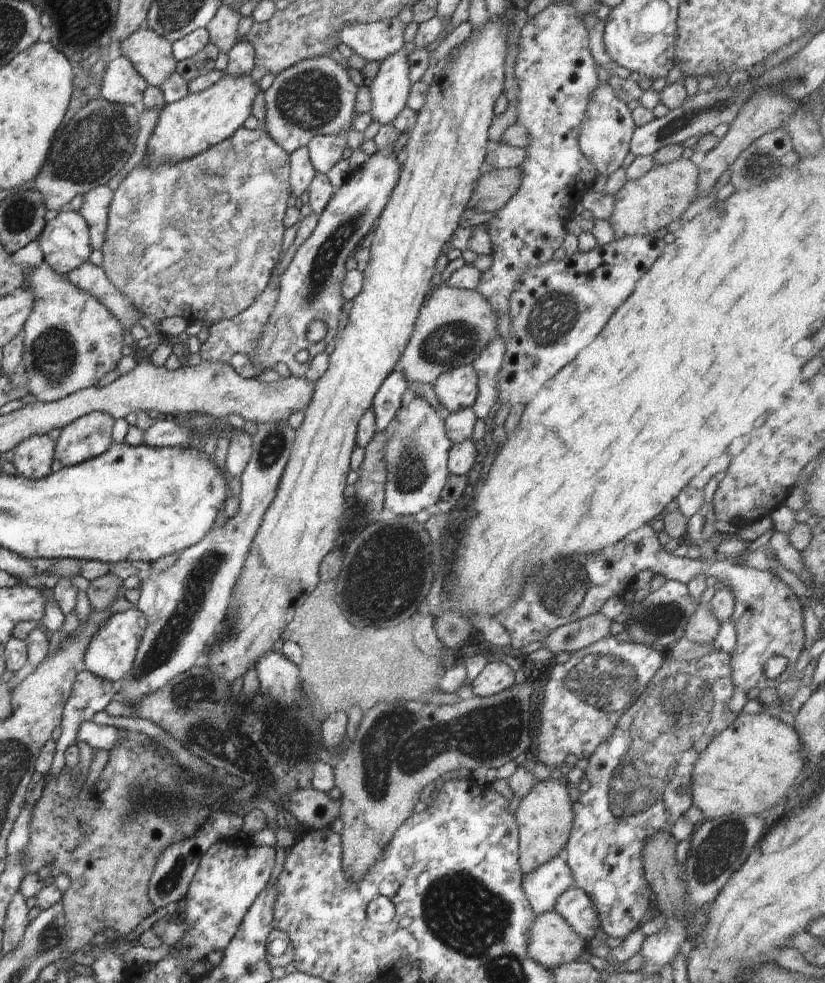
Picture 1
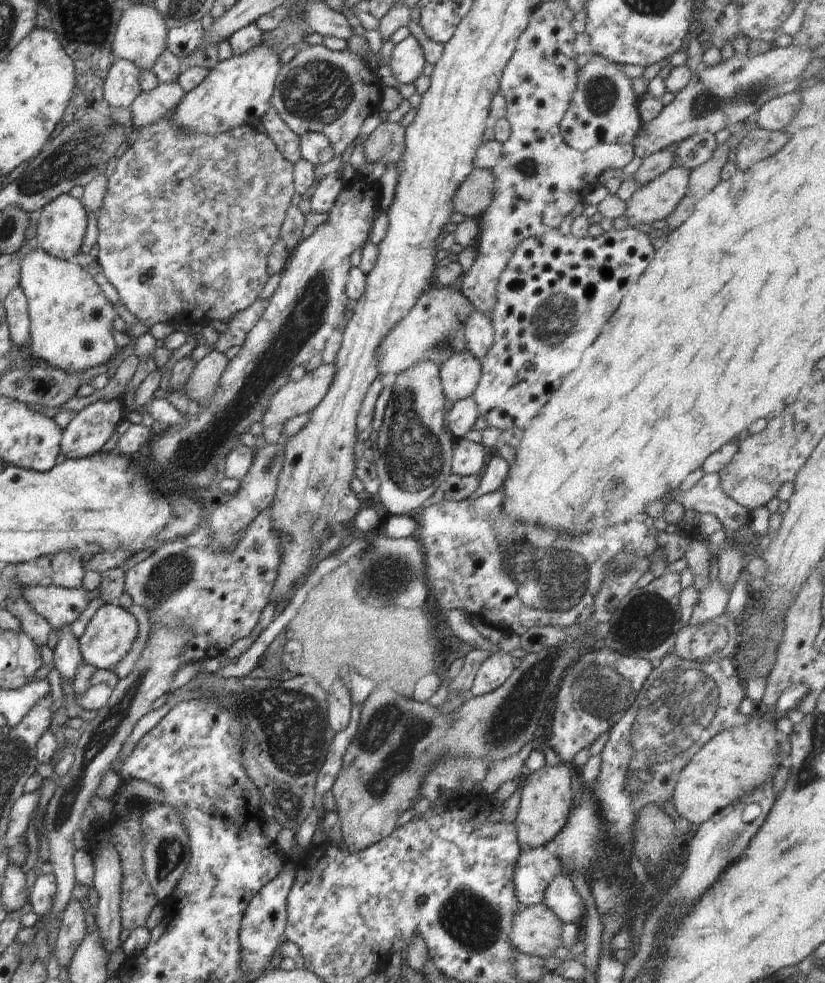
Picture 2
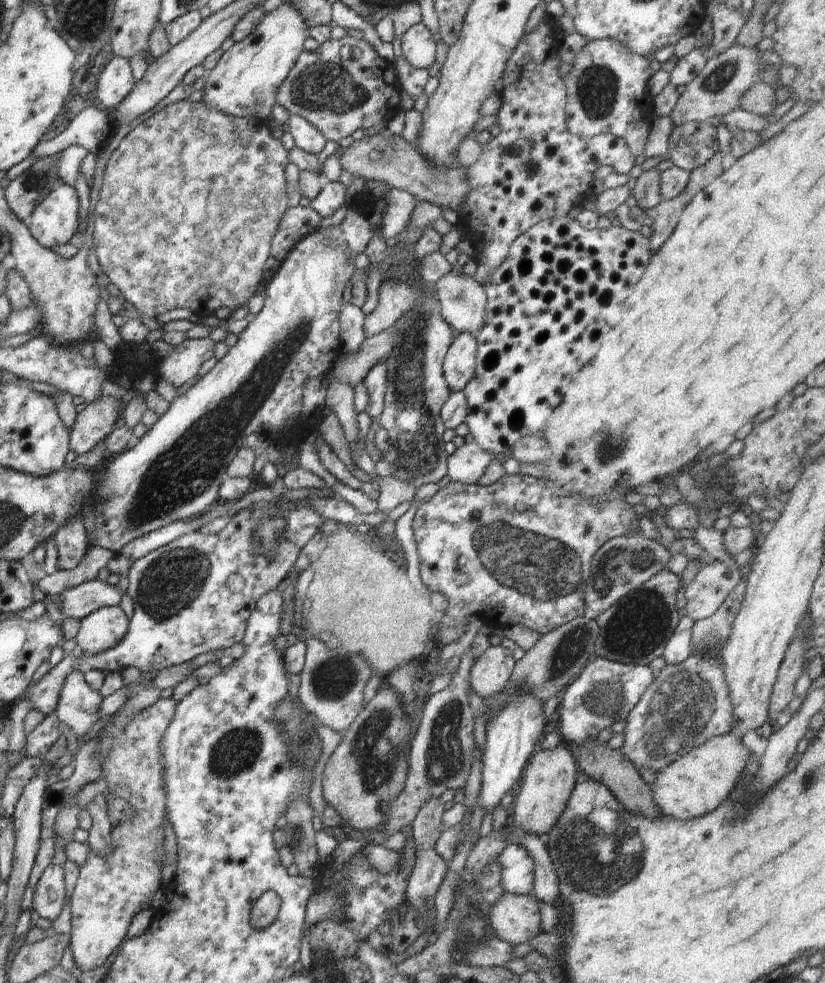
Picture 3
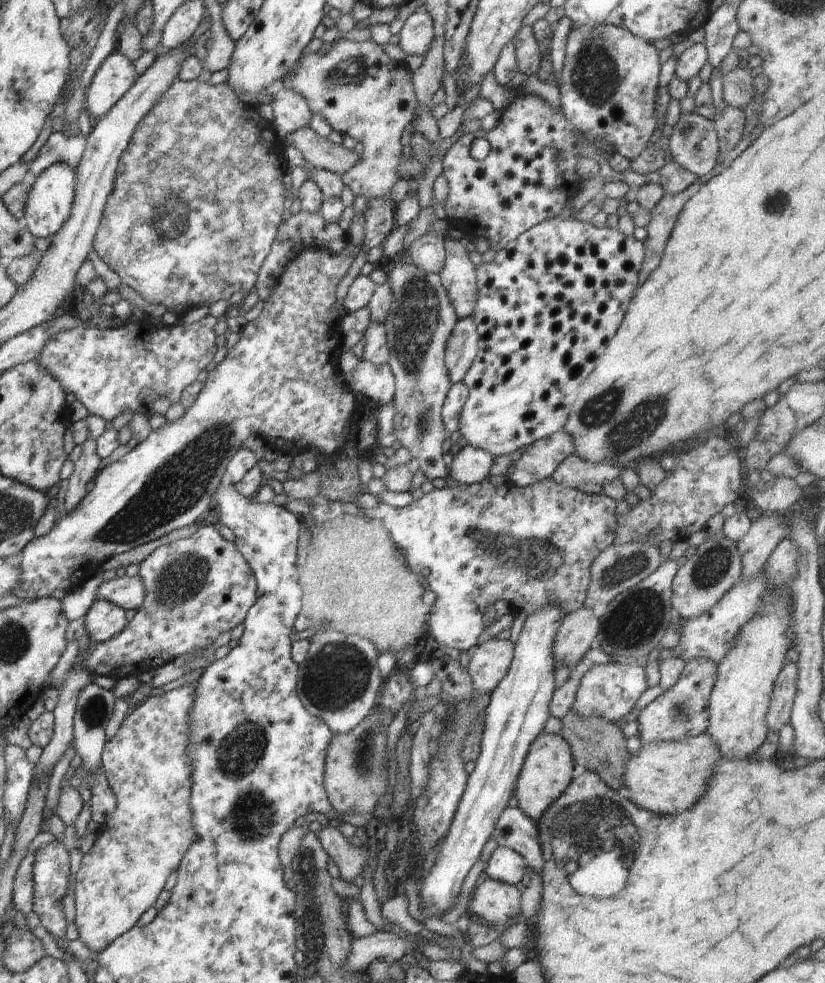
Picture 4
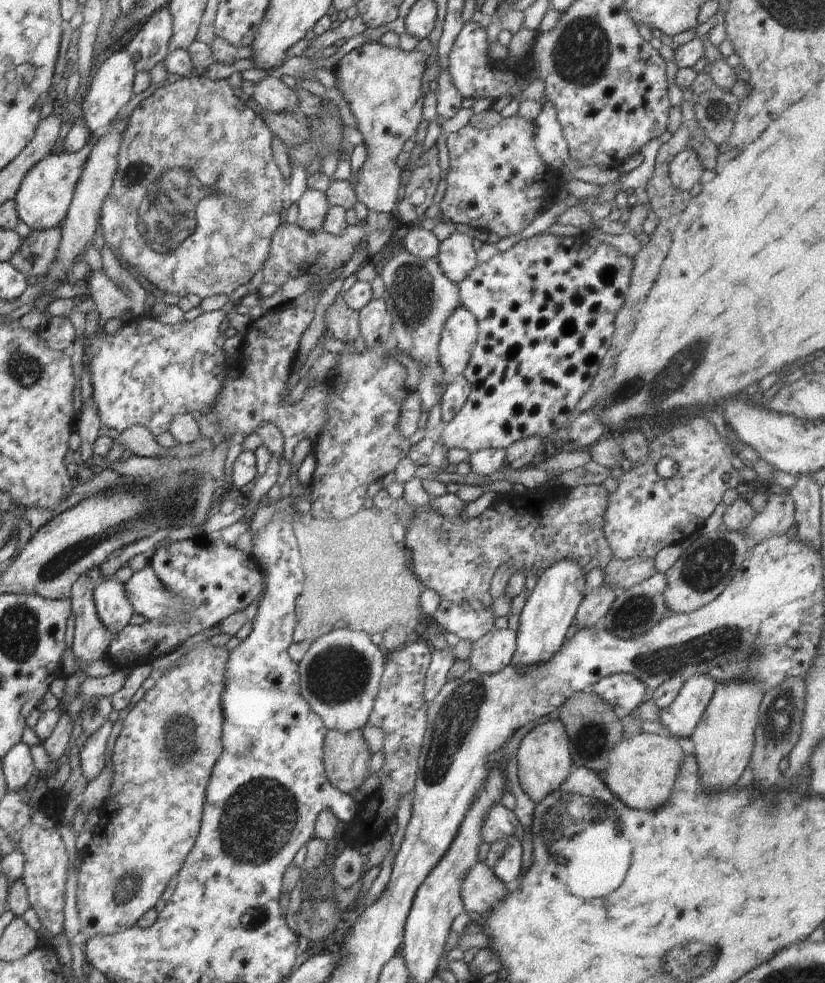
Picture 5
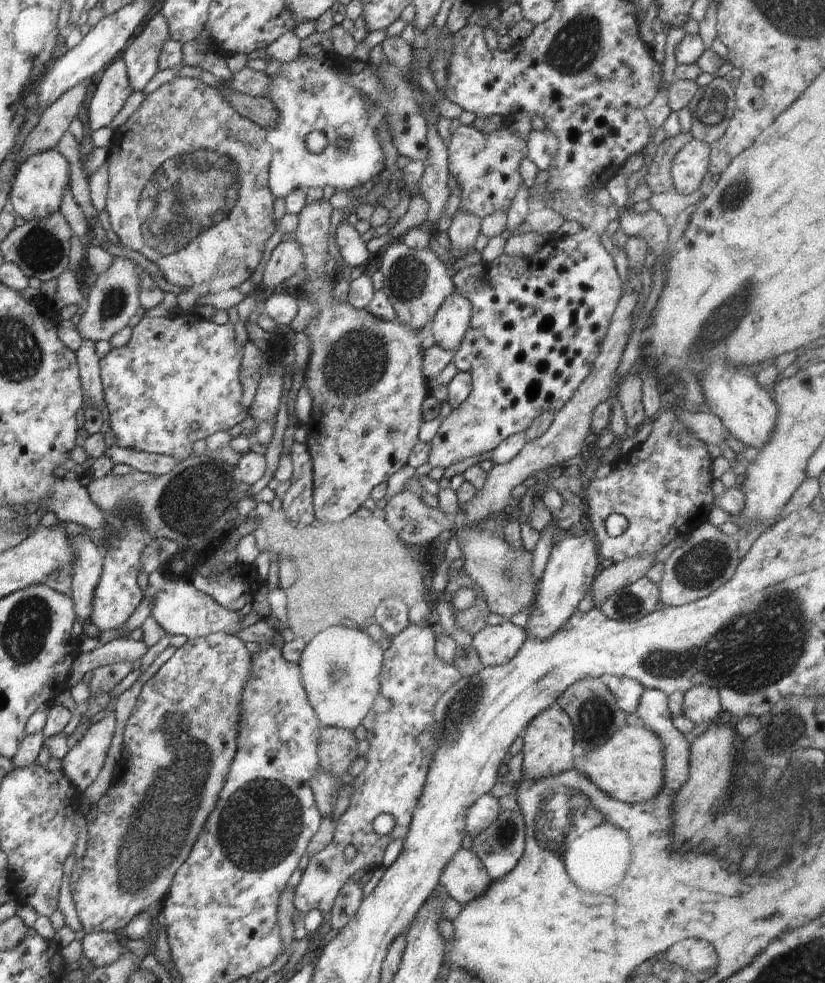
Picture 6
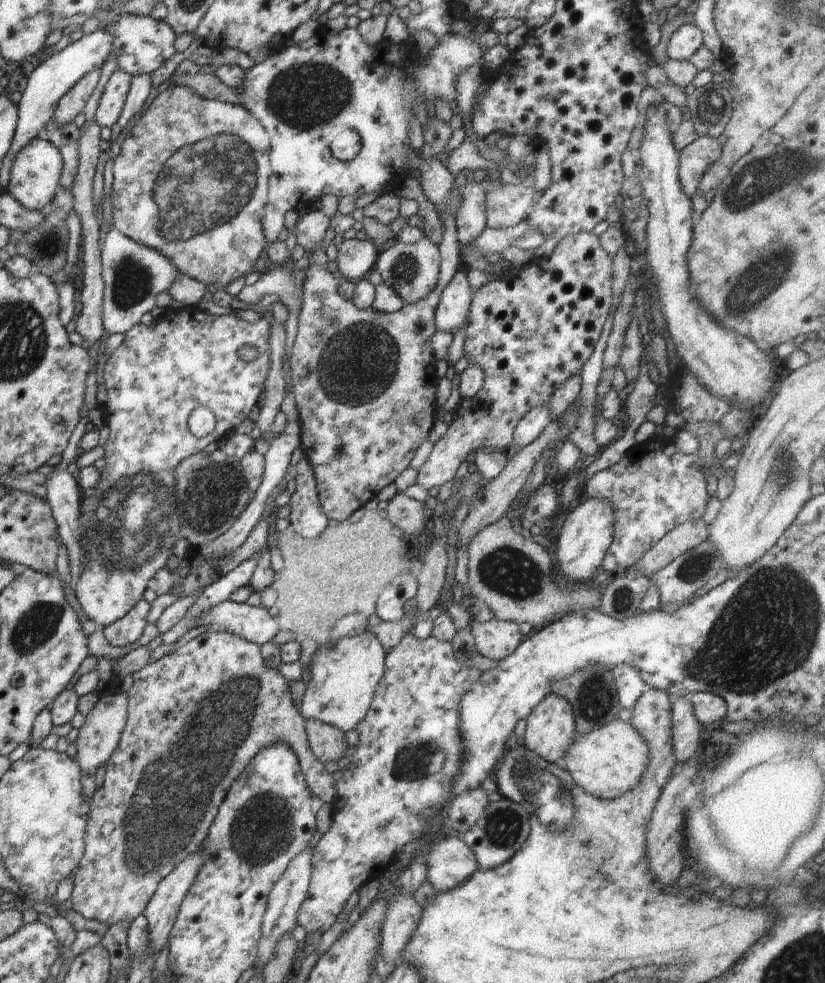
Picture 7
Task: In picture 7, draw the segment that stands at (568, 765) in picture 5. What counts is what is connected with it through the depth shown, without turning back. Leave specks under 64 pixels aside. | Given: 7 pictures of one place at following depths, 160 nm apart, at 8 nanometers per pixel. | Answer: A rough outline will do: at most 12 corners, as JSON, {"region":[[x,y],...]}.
{"region":[[550,692],[526,718],[525,748],[559,764],[574,741],[573,706]]}

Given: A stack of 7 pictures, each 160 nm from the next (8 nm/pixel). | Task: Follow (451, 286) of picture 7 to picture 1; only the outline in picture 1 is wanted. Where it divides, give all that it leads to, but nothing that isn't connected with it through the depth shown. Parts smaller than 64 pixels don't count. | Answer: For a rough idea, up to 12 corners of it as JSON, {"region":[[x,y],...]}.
{"region":[[472,365],[452,368],[432,384],[451,413],[476,402]]}

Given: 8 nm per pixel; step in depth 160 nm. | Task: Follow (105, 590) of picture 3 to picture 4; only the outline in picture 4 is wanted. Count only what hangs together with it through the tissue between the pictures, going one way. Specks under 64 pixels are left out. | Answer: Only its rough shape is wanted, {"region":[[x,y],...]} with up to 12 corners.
{"region":[[139,576],[100,584],[95,601],[138,610],[145,597]]}

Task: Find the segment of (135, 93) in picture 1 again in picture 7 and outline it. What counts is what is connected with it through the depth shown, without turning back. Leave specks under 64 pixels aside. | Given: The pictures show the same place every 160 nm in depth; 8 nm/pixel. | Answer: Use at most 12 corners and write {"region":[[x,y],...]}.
{"region":[[110,76],[96,110],[98,126],[117,124],[132,77]]}

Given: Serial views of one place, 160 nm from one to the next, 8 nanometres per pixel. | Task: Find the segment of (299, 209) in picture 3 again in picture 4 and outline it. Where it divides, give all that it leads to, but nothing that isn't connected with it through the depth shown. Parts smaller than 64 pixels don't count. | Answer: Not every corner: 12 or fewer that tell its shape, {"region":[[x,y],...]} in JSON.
{"region":[[318,213],[282,221],[254,291],[266,300],[304,248],[342,252],[349,234]]}

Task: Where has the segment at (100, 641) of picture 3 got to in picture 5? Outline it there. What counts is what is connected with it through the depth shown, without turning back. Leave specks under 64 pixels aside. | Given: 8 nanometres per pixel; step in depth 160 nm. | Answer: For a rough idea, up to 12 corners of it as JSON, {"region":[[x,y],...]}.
{"region":[[102,579],[93,597],[98,618],[117,635],[135,610],[123,583]]}

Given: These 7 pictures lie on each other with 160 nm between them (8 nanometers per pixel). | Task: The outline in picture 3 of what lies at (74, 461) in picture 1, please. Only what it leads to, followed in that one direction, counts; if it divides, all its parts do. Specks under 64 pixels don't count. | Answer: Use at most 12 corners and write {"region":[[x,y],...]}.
{"region":[[102,395],[76,415],[69,447],[84,454],[114,430],[122,398]]}

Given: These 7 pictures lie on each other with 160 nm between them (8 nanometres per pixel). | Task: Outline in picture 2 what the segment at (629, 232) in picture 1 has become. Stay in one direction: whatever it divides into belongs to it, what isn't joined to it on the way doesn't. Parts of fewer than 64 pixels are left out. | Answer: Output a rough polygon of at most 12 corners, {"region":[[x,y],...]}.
{"region":[[675,164],[625,203],[630,227],[670,216],[690,172]]}

